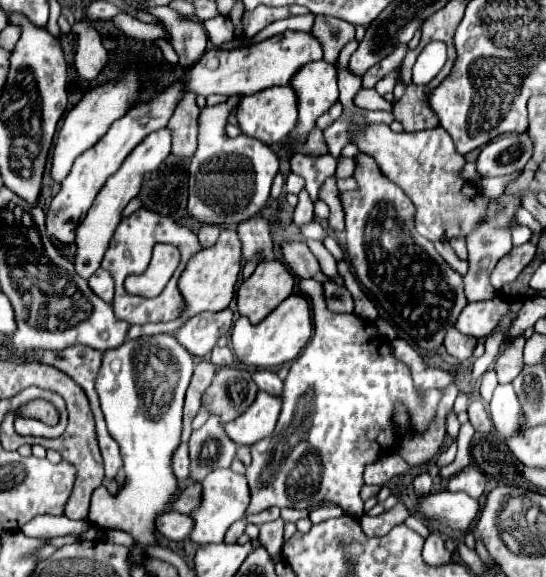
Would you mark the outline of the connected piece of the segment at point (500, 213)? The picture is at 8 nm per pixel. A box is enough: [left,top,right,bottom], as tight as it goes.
[463,193,519,301]

